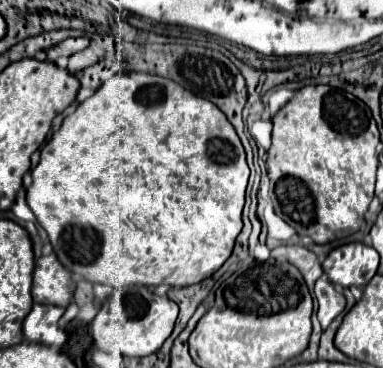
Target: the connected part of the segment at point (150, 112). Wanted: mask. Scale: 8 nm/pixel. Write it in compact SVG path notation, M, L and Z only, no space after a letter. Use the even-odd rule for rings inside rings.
M127 72L127 74L117 74L109 78L91 98L81 102L73 114L63 118L61 128L55 130L49 144L43 146L41 160L33 168L31 174L33 174L33 182L27 188L27 204L33 210L39 226L47 232L53 244L53 252L59 258L59 262L69 272L81 274L89 282L107 284L111 288L123 288L123 286L133 286L133 284L143 284L143 286L197 284L209 278L213 272L217 272L225 264L225 260L231 256L231 250L235 246L235 238L239 236L243 228L241 212L245 204L249 168L245 162L245 150L241 146L239 136L235 134L235 128L231 126L231 122L227 122L227 118L223 118L223 112L215 104L191 94L177 82L163 76Z

